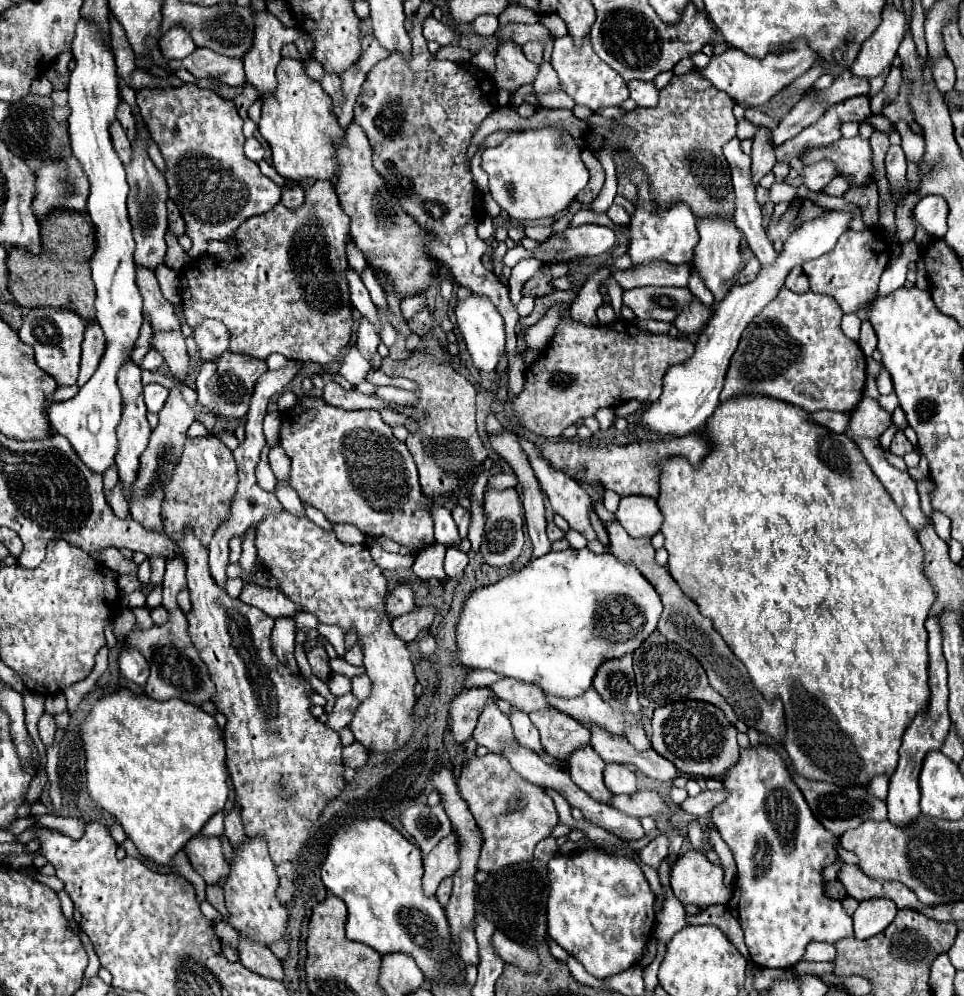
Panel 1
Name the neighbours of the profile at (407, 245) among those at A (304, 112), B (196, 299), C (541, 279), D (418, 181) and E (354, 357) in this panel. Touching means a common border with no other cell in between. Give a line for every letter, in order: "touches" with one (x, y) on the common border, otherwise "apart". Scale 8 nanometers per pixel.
A: touches (335, 156)
B: touches (342, 208)
C: apart
D: touches (393, 195)
E: apart

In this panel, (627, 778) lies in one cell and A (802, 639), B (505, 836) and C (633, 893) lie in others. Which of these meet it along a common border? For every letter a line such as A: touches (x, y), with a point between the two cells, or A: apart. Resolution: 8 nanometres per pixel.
A: apart
B: apart
C: apart

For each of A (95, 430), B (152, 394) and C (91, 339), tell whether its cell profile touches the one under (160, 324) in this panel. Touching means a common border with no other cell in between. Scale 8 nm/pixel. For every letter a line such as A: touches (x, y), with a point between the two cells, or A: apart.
A: touches (140, 291)
B: apart
C: apart

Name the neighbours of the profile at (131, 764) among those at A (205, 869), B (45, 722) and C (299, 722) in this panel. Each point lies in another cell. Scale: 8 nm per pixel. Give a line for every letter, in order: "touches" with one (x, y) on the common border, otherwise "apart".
A: touches (190, 838)
B: apart
C: touches (225, 752)

